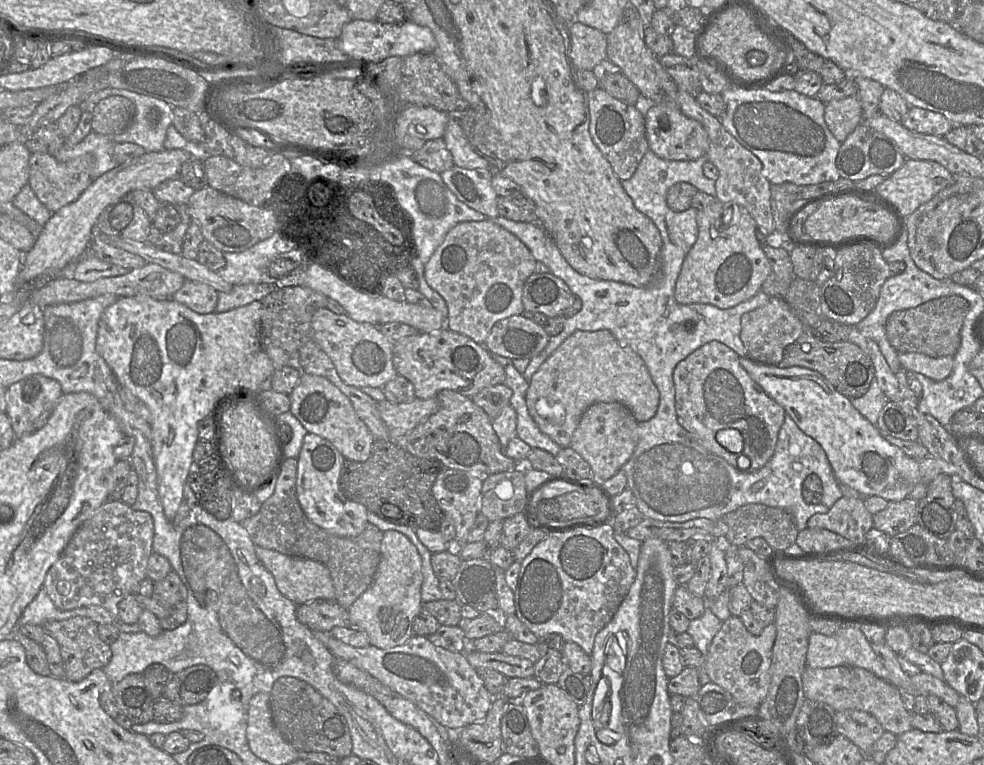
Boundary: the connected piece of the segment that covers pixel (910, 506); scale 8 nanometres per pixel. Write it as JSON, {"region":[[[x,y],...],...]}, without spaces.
{"region":[[[909,497],[888,502],[886,508],[873,515],[873,527],[890,537],[908,530],[916,524],[917,504],[917,500]]]}

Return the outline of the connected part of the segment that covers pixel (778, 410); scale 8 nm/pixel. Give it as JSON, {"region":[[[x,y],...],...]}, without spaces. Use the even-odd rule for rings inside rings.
{"region":[[[718,341],[701,346],[676,365],[673,382],[677,421],[701,447],[722,458],[741,473],[756,472],[769,462],[786,412],[750,378],[740,364],[740,357],[733,350]],[[722,429],[736,429],[741,433],[744,441],[741,452],[732,453],[717,442],[716,433]]]}

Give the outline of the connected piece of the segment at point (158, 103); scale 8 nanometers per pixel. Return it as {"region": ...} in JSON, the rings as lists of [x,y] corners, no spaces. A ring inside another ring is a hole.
{"region":[[[105,88],[90,94],[81,104],[81,111],[92,112],[93,107],[102,99],[109,96],[121,96],[135,106],[134,118],[127,130],[110,136],[115,143],[130,142],[140,145],[147,152],[162,151],[166,138],[166,131],[172,124],[173,108],[163,100],[149,95],[139,94],[120,88]],[[156,108],[159,120],[150,122],[148,111]]]}

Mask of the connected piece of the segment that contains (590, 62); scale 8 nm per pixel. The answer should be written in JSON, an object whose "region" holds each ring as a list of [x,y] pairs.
{"region":[[[577,21],[569,25],[570,37],[570,59],[575,70],[593,70],[602,60],[607,59],[606,34],[591,26],[584,25]]]}

